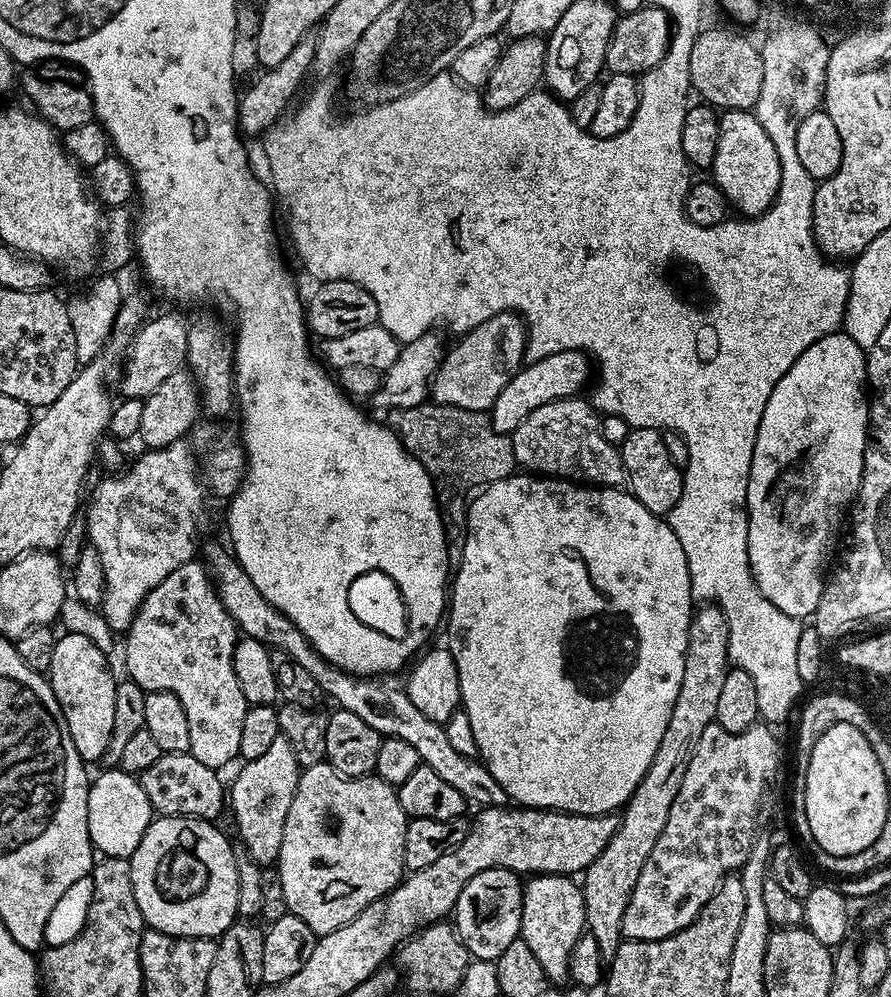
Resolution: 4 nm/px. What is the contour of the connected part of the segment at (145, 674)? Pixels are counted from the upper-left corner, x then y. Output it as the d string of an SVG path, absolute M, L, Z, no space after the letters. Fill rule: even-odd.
M200 562L178 566L170 578L162 578L162 582L158 582L158 586L146 594L142 606L136 611L134 622L123 637L127 679L133 680L145 693L169 692L178 698L178 702L182 702L182 710L186 710L186 722L190 725L188 751L198 758L198 762L217 770L224 770L232 759L239 757L242 722L250 707L238 686L238 677L234 675L237 639L236 623L230 614L226 614L213 579L207 567Z

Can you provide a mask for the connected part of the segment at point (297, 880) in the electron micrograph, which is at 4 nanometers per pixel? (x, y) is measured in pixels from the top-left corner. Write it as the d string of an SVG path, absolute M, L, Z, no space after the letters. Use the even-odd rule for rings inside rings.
M326 762L307 765L301 771L298 790L294 794L294 802L290 802L290 810L286 814L286 830L282 830L282 850L278 861L278 869L280 868L278 879L286 896L289 913L302 918L302 922L306 922L306 926L310 926L310 930L314 930L317 937L321 937L330 934L330 930L338 930L338 926L346 926L358 913L366 910L366 906L387 896L400 883L406 872L402 846L406 842L406 826L409 819L410 817L405 814L398 802L396 788L380 779L379 776L375 774L371 776L341 776Z

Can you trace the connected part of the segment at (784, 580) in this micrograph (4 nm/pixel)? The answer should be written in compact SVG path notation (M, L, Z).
M837 330L828 336L818 338L814 346L802 350L794 366L790 366L790 370L782 374L778 386L774 386L766 402L766 410L762 410L748 479L748 565L752 567L752 577L760 587L760 593L770 602L774 602L774 606L778 606L782 614L790 614L797 618L811 617L824 593L826 583L824 571L827 570L828 559L836 548L836 535L840 532L840 523L843 520L845 523L846 513L853 507L864 473L864 451L868 448L868 409L870 407L870 396L866 391L867 382L868 362L865 349L860 348L858 342L854 342L854 338L850 338L844 331Z

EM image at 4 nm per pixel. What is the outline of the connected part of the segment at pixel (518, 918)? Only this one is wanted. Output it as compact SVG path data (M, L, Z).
M491 868L482 870L466 882L462 894L458 894L454 927L460 941L468 948L469 957L495 962L520 935L522 922L522 902L524 901L524 884L517 873L508 868Z

